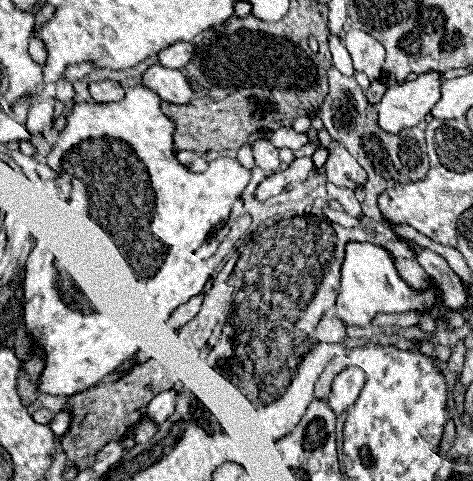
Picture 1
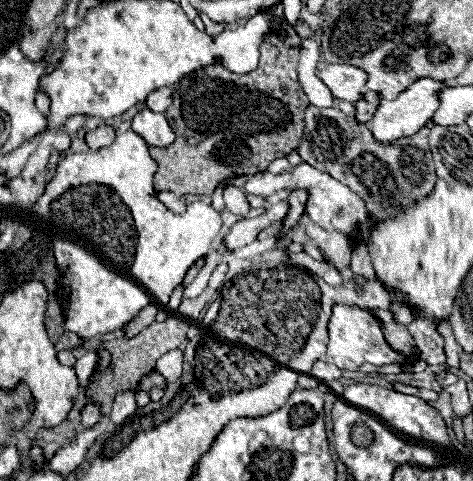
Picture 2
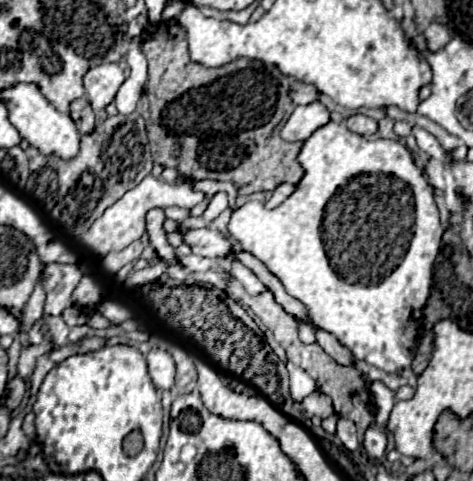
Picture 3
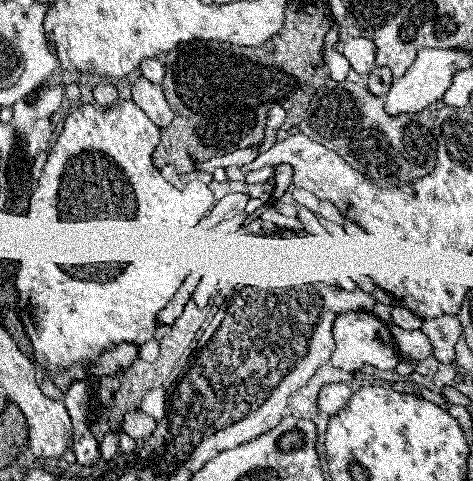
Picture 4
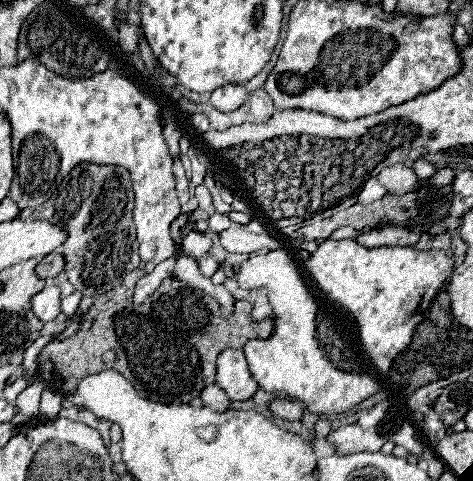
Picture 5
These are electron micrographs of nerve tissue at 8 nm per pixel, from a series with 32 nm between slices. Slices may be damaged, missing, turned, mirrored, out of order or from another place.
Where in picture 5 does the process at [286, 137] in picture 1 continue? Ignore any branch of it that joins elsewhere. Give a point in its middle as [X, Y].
[54, 123]

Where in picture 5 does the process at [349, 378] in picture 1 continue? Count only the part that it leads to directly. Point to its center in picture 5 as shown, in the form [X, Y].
[229, 96]

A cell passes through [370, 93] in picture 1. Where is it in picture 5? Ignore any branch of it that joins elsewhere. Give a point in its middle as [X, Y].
[52, 265]

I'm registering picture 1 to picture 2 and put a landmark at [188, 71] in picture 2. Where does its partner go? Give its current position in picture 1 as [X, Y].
[207, 25]

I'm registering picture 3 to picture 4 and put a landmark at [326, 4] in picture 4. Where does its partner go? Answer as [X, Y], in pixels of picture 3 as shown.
[144, 27]

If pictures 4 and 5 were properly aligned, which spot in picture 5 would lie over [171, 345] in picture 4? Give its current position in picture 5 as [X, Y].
[318, 232]

